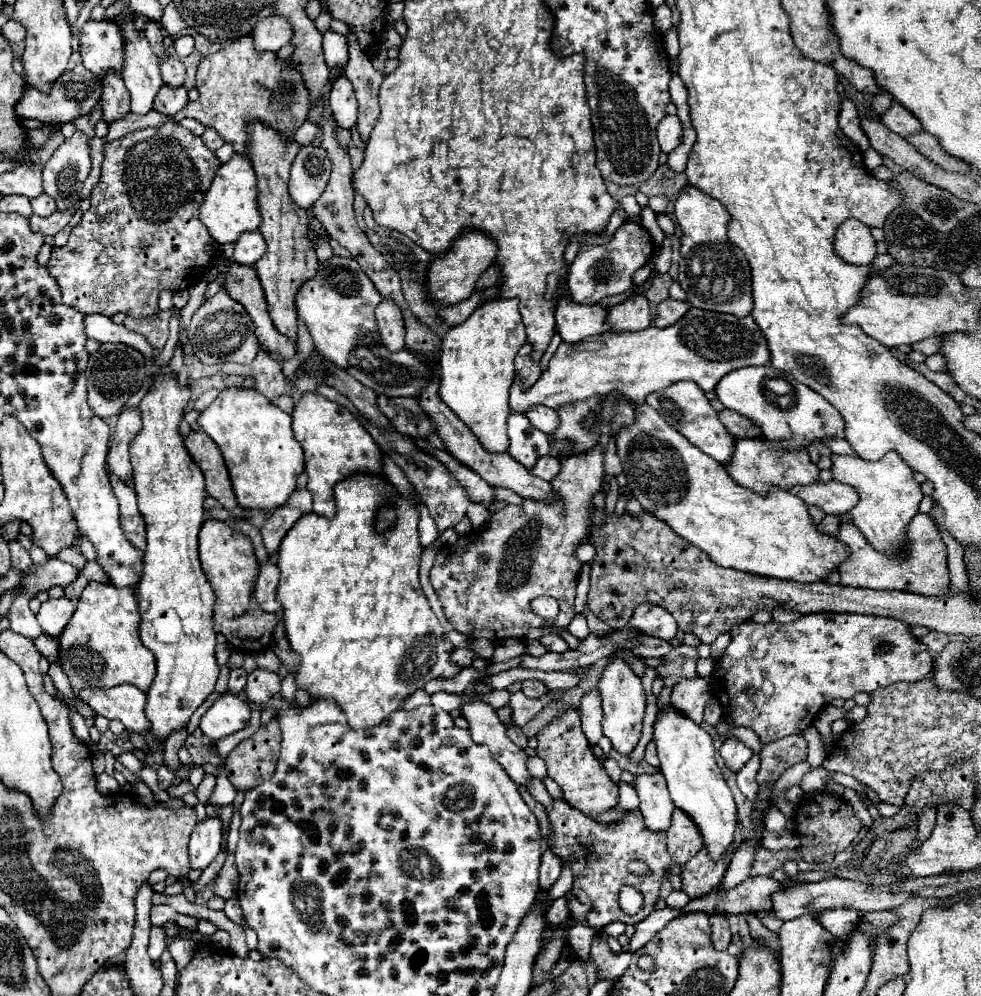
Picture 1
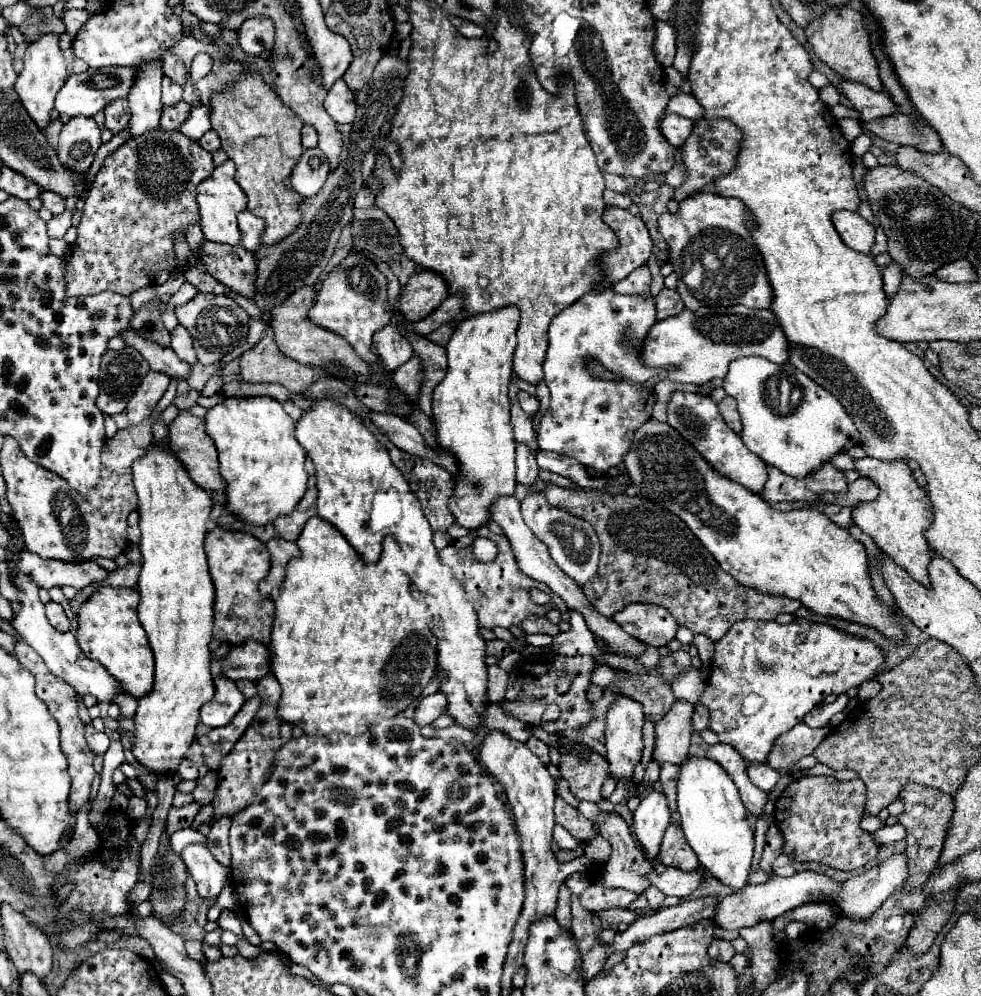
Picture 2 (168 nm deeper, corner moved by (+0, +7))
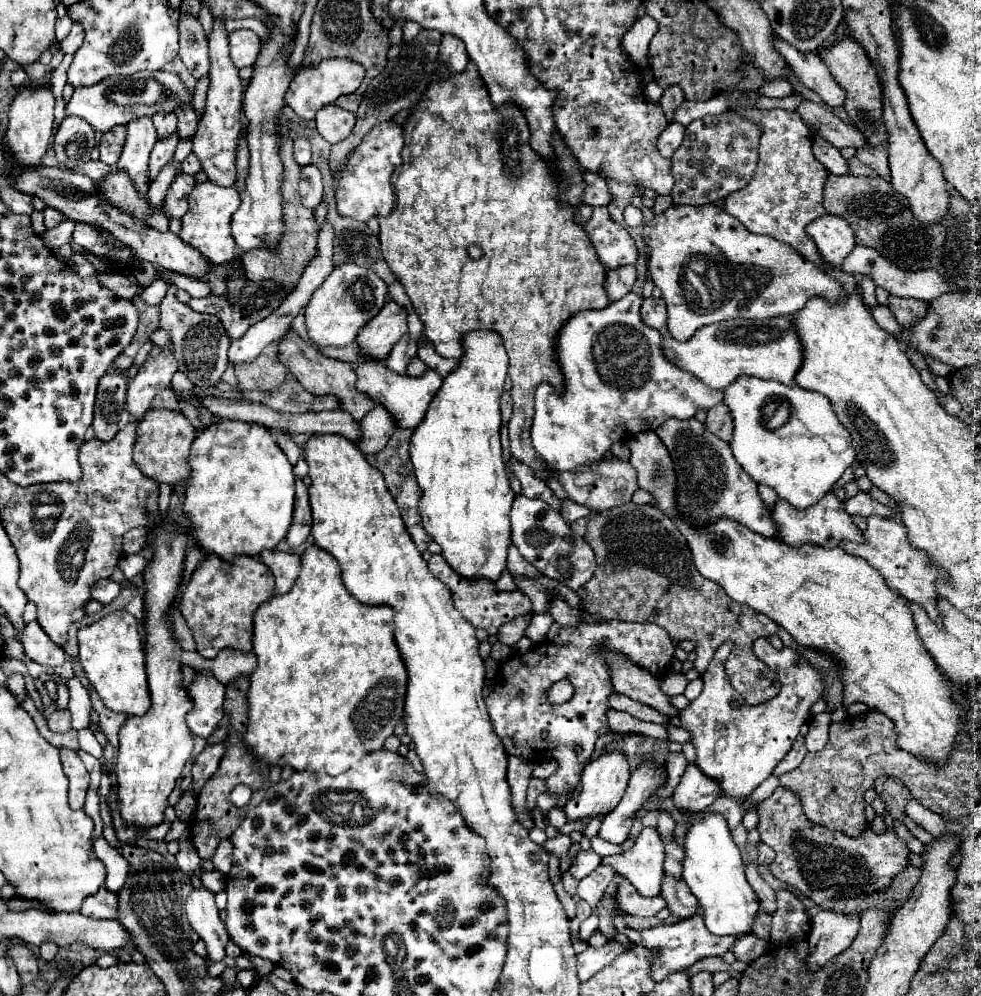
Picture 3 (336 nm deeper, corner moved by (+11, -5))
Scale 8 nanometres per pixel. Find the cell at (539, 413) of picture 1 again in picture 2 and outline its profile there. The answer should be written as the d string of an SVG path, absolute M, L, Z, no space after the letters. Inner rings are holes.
M518 392L518 402L520 402L520 408L532 418L538 410L540 410L540 402L538 402L538 398L536 396L530 396L528 392Z

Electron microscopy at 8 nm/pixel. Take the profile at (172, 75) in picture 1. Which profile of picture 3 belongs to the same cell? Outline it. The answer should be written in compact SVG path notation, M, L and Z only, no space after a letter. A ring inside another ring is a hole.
M157 112L157 114L153 114L153 124L157 128L159 138L163 138L167 134L173 134L177 130L177 118L175 118L173 112L167 112L167 114Z

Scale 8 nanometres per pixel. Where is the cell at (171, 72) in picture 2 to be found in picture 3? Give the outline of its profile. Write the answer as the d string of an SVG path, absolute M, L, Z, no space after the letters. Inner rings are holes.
M179 102L177 110L175 110L175 116L177 116L177 120L179 120L179 124L177 124L179 138L189 138L189 136L193 136L195 130L197 130L197 118L195 118L193 108L189 108L187 104Z

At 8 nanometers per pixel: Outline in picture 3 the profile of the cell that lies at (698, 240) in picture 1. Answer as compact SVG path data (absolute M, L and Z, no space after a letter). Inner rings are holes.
M705 204L705 206L671 206L663 214L657 214L651 222L643 226L643 240L649 248L649 274L657 288L663 292L663 300L667 304L667 330L677 340L689 340L689 336L713 322L733 320L733 318L749 318L749 320L765 320L775 316L787 316L801 306L811 296L823 296L829 302L835 302L843 296L841 284L829 278L821 268L803 260L793 248L771 238L749 232L735 216L727 214L721 206Z

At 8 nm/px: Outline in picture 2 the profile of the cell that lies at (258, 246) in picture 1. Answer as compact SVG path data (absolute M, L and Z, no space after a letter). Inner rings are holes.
M244 210L238 214L238 226L242 232L242 246L248 252L254 252L260 246L260 234L264 230L264 220L254 216L250 210Z

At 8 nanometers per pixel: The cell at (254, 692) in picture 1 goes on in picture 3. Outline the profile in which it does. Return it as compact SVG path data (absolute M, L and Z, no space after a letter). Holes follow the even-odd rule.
M225 742L207 744L205 750L193 760L191 774L193 774L193 790L195 792L199 792L201 786L207 782L207 778L211 778L211 774L219 768L219 762L223 758L223 750L225 750Z

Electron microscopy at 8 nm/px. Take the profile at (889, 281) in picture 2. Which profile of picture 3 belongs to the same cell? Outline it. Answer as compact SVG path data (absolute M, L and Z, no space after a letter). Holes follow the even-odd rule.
M877 304L875 308L873 308L873 318L877 320L877 324L883 328L883 330L887 330L889 334L899 334L899 324L897 324L897 320L893 318L893 312L887 308L887 306L883 306L883 304Z

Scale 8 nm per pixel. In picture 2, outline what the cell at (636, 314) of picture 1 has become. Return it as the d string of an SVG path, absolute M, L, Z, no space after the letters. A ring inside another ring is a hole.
M648 266L636 268L628 278L616 282L616 292L622 294L650 294L650 270Z

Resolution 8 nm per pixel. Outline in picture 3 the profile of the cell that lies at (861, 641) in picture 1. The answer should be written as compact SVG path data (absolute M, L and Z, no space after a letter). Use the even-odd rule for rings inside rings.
M759 638L753 642L753 652L771 670L777 670L781 690L775 698L757 706L749 706L735 692L725 674L725 660L729 652L731 642L723 642L701 676L703 692L693 702L689 702L685 710L681 710L679 722L681 728L691 734L691 744L697 752L695 764L711 778L721 780L723 796L745 798L765 778L771 776L777 762L787 754L799 736L799 728L809 722L811 706L825 694L825 676L803 658L799 658L797 666L793 666L793 648L785 646L775 650L767 638ZM733 704L737 704L737 708Z

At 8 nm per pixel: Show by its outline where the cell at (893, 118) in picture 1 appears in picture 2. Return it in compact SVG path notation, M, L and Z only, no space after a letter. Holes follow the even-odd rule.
M850 80L840 82L840 92L854 106L854 110L860 112L860 118L866 122L896 112L896 106L890 100L888 92L874 92L868 86Z

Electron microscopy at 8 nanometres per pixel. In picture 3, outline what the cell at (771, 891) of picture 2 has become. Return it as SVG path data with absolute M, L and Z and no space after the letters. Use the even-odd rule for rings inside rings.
M695 914L693 918L685 918L685 920L681 920L677 924L671 924L671 926L657 926L657 928L651 928L651 930L627 928L623 924L623 918L617 916L615 918L615 928L617 928L617 932L629 936L629 940L633 940L635 944L641 944L641 946L647 946L651 950L657 950L655 970L653 970L655 980L667 978L667 974L671 974L673 970L691 968L693 962L697 962L697 960L701 960L705 956L721 956L739 940L737 936L715 936L715 934L711 934L707 930L705 918L701 914Z

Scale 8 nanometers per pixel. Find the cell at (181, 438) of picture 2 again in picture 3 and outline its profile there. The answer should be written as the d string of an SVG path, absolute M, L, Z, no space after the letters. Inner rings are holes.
M149 410L149 414L145 414L145 420L139 422L137 430L139 430L139 438L133 448L133 456L135 456L139 470L145 476L153 478L155 482L165 482L169 486L189 480L191 466L187 462L187 456L189 456L189 448L197 436L197 430L191 426L191 422L181 412Z

